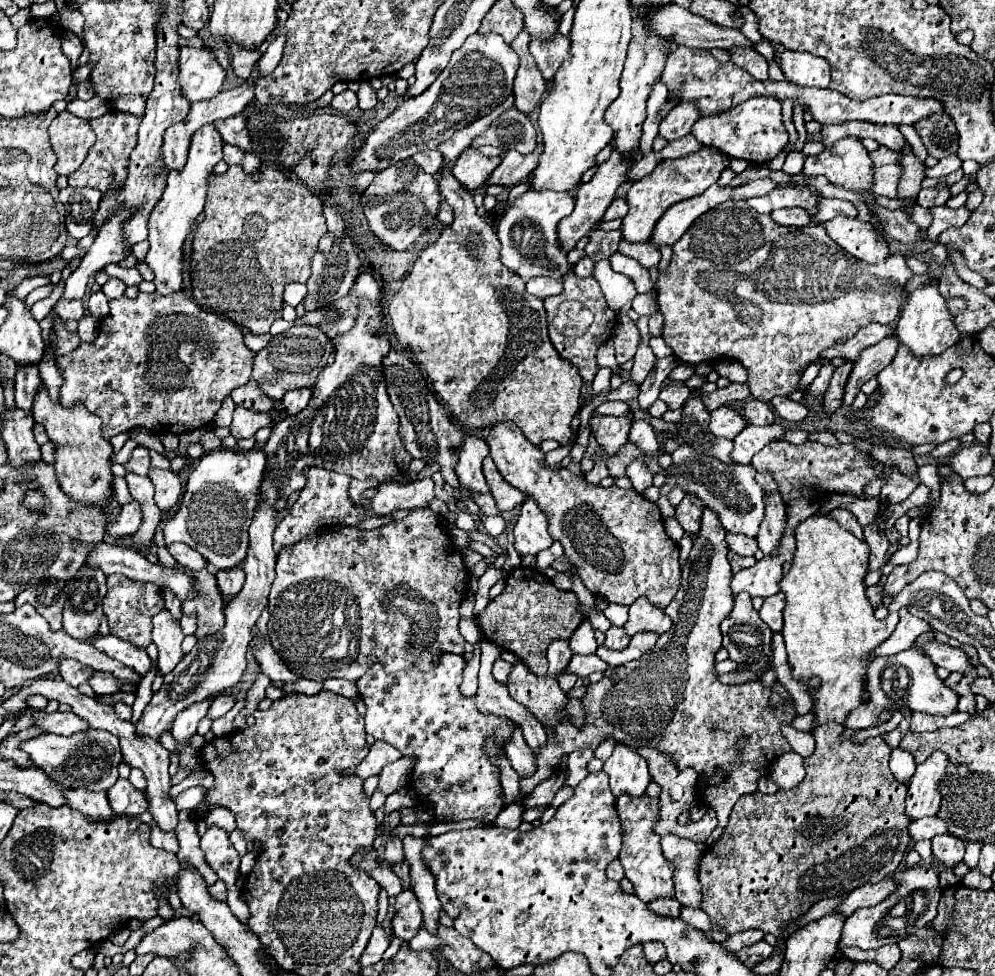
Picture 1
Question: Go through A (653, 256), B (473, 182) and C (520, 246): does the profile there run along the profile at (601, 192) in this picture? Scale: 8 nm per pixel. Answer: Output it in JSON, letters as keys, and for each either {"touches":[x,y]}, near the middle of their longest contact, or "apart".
{"A":"apart","B":"apart","C":{"touches":[562,219]}}

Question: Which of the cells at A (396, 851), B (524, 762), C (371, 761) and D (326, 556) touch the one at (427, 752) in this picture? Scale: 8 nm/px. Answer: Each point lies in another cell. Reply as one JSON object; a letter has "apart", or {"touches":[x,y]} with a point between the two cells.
{"A":"apart","B":{"touches":[507,742]},"C":{"touches":[391,746]},"D":{"touches":[409,667]}}

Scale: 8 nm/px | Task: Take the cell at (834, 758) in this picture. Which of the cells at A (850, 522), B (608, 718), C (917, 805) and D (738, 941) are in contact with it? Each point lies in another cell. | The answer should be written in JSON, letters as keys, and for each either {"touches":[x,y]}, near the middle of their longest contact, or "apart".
{"A":"apart","B":{"touches":[731,811]},"C":{"touches":[904,804]},"D":{"touches":[747,929]}}

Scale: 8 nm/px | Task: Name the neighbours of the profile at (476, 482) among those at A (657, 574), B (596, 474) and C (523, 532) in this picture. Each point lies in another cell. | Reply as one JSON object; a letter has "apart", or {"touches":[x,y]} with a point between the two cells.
{"A":{"touches":[487,445]},"B":"apart","C":"apart"}

